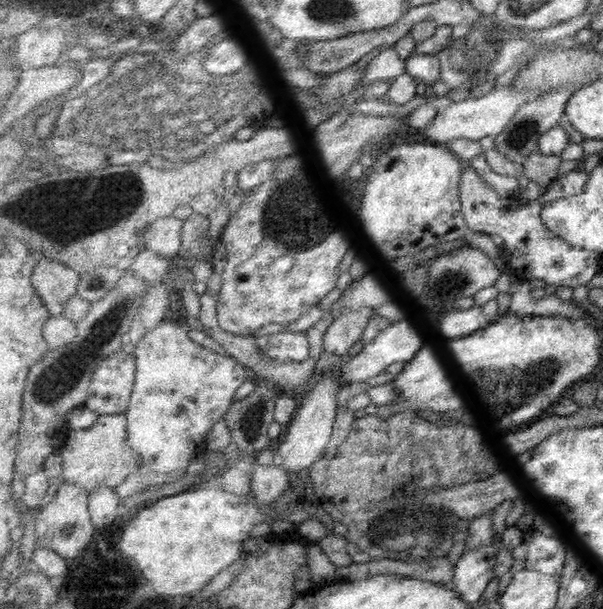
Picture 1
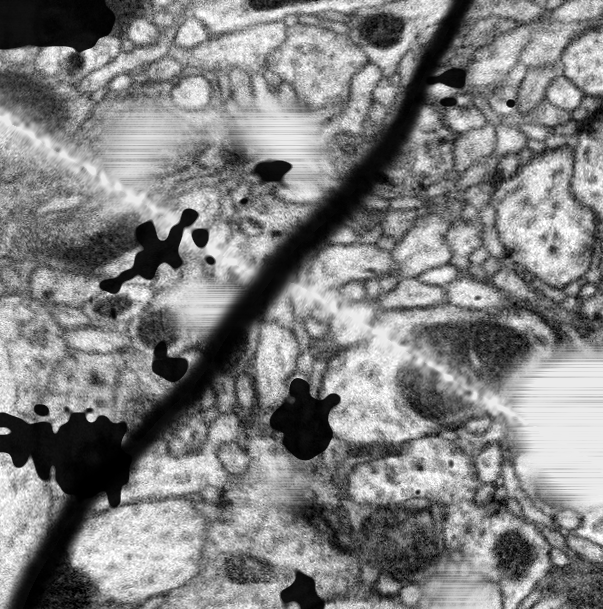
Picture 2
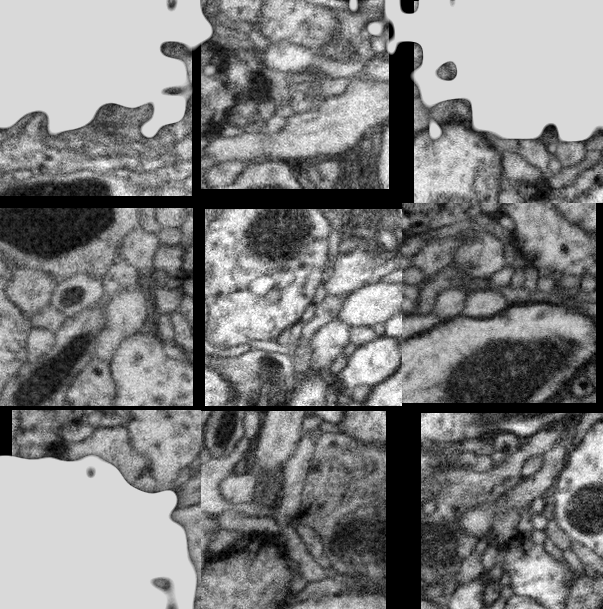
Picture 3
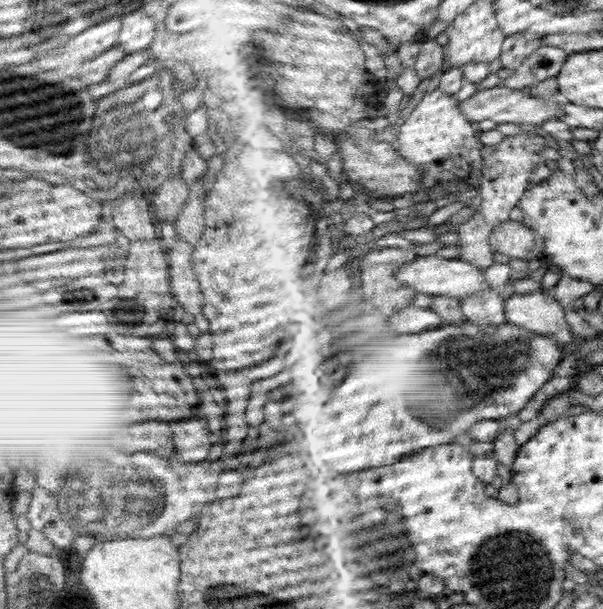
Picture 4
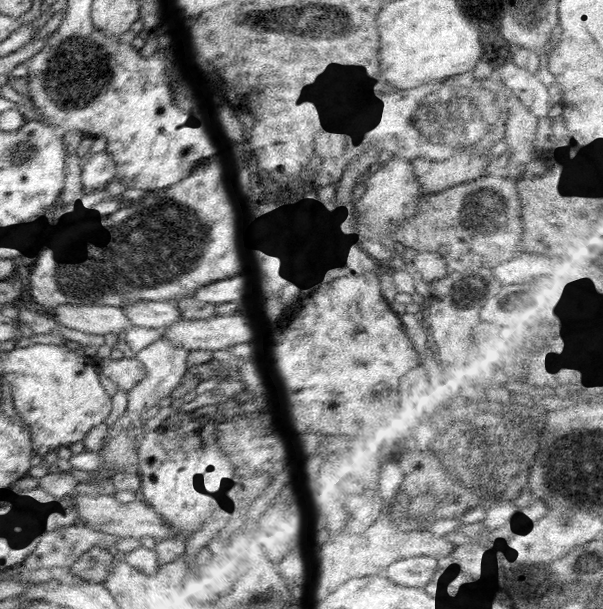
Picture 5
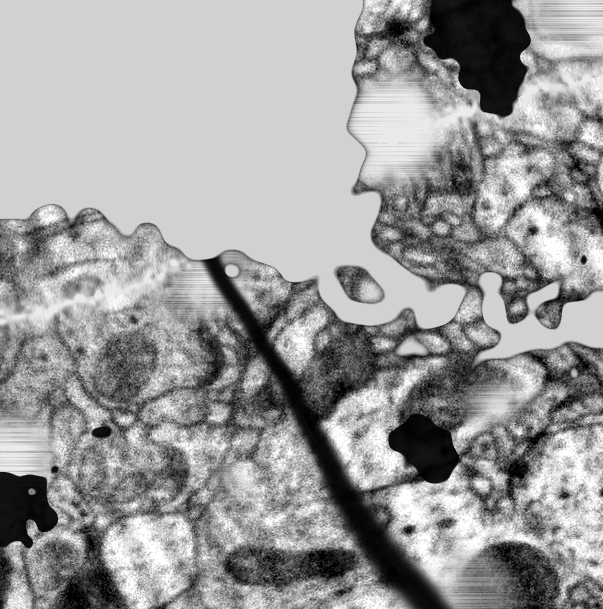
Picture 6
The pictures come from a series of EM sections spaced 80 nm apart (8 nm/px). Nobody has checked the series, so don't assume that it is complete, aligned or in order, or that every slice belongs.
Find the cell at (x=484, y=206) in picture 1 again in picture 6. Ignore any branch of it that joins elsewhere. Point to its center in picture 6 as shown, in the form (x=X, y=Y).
(x=568, y=246)

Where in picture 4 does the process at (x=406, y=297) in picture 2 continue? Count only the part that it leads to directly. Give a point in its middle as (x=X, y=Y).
(x=489, y=308)

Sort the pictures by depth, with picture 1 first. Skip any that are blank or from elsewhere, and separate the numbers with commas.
1, 3, 2, 5, 4, 6

